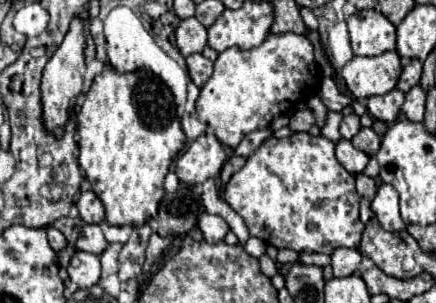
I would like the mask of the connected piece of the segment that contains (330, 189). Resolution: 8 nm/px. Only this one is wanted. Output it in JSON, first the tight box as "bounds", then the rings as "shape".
{"bounds":[223,132,363,254],"shape":[[[297,132],[291,138],[269,138],[247,164],[225,184],[223,200],[245,220],[249,234],[275,248],[333,254],[335,248],[357,248],[363,234],[355,176],[335,158],[335,144],[325,136]]]}

